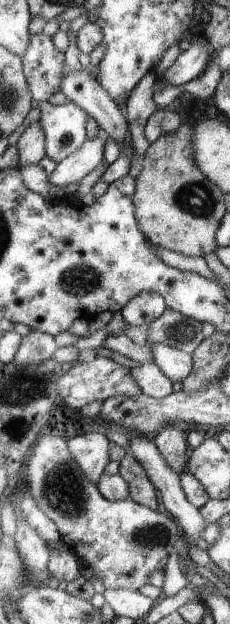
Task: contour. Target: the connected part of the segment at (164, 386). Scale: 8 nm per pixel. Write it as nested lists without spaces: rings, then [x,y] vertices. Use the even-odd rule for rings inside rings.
[[[155,363],[138,366],[138,368],[130,369],[132,378],[140,386],[144,395],[162,399],[171,395],[172,381],[164,376],[164,373],[155,365]]]

